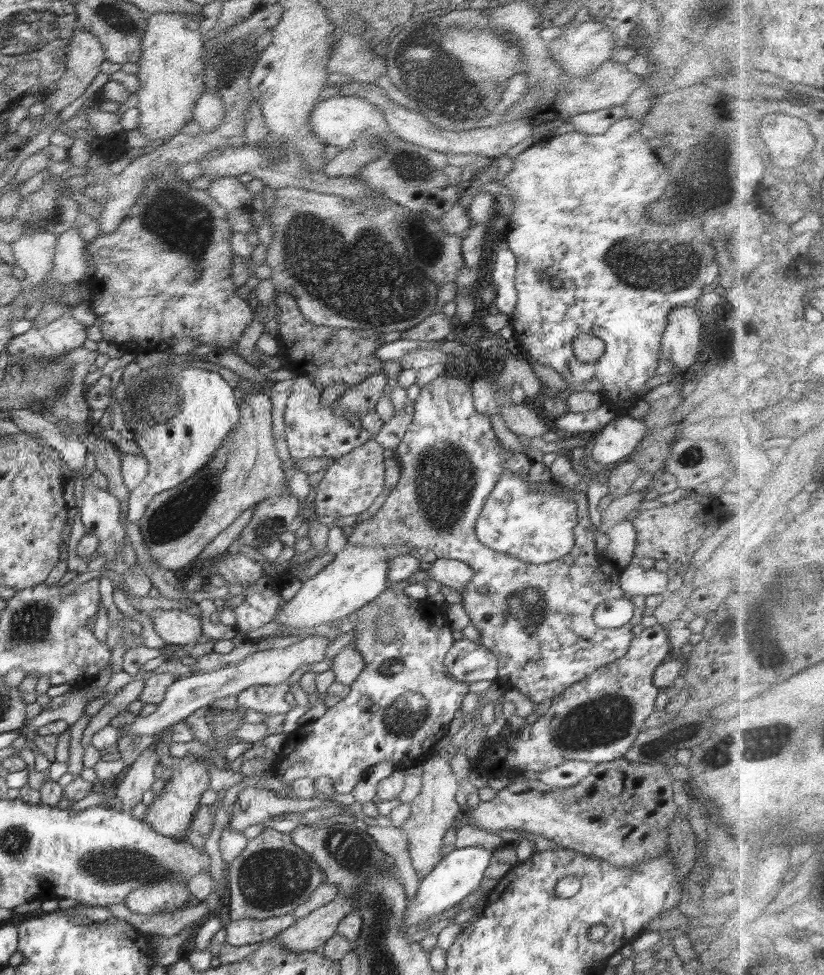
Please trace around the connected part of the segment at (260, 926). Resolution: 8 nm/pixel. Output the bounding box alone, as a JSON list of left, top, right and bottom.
[224,913,298,947]

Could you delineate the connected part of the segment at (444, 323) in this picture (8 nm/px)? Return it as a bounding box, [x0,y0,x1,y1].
[401,312,457,342]

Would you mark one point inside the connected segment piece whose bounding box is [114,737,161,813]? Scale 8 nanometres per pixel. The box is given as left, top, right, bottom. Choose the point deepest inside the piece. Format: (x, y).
(138, 778)

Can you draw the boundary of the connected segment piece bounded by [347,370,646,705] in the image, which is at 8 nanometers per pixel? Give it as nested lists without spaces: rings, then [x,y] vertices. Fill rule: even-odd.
[[[448,370],[445,374],[438,376],[428,384],[425,384],[420,391],[417,399],[414,401],[414,417],[412,417],[412,423],[410,423],[409,429],[402,437],[400,444],[394,448],[394,457],[400,466],[400,479],[396,486],[390,492],[390,496],[386,498],[384,505],[370,518],[360,523],[355,523],[352,532],[347,536],[347,542],[357,547],[372,547],[378,545],[388,545],[388,543],[394,543],[394,541],[404,541],[410,548],[427,548],[430,552],[434,552],[435,558],[459,560],[460,562],[468,564],[472,567],[473,574],[472,580],[468,580],[468,586],[462,590],[462,605],[464,610],[470,618],[470,624],[478,630],[479,634],[478,643],[484,645],[490,652],[496,655],[498,661],[498,676],[496,683],[500,689],[507,691],[516,689],[523,695],[526,695],[534,704],[539,704],[544,699],[555,698],[559,696],[566,688],[572,687],[576,682],[582,680],[584,677],[592,674],[597,668],[609,665],[621,656],[624,656],[628,652],[628,647],[632,644],[632,639],[635,634],[632,633],[632,628],[639,624],[643,617],[645,608],[646,597],[644,595],[630,596],[626,595],[622,589],[620,589],[620,570],[616,570],[616,565],[607,563],[603,558],[595,554],[595,540],[594,531],[589,527],[592,526],[592,520],[589,514],[589,503],[587,493],[584,491],[578,491],[576,498],[570,498],[572,502],[576,502],[578,524],[574,528],[574,546],[572,550],[566,554],[566,556],[560,557],[558,560],[552,560],[552,562],[546,564],[532,564],[525,563],[522,560],[518,560],[510,555],[493,551],[492,549],[484,546],[480,543],[478,537],[476,537],[476,531],[474,530],[476,521],[482,512],[485,502],[489,499],[489,495],[492,493],[494,486],[496,486],[497,480],[500,480],[500,474],[504,471],[516,472],[520,478],[526,478],[529,468],[532,466],[533,460],[528,458],[526,454],[520,454],[520,452],[510,452],[506,446],[496,436],[494,429],[492,429],[492,421],[490,421],[490,415],[481,414],[474,409],[474,396],[472,395],[472,389],[470,384],[464,379],[464,373],[456,373],[455,371]],[[626,597],[635,606],[632,620],[621,626],[620,628],[600,628],[596,626],[593,619],[594,610],[598,604],[602,604],[605,600],[620,599]]]

